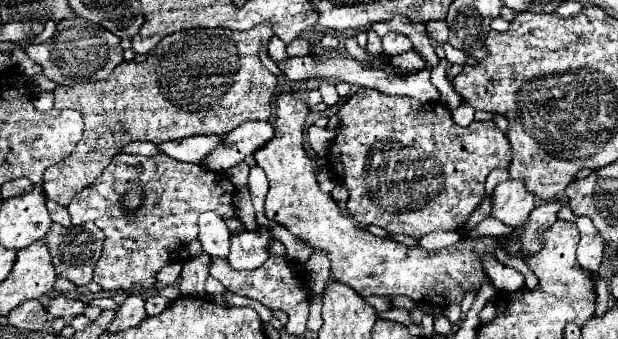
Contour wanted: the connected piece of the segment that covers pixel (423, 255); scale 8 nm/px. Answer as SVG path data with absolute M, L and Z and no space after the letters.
M279 92L277 110L275 110L275 136L261 146L253 158L265 170L269 178L269 192L265 200L265 214L269 220L283 224L291 234L299 236L313 248L329 252L333 278L351 286L359 296L395 296L403 294L421 304L447 306L461 304L467 290L479 290L487 280L487 274L481 266L481 254L495 252L495 248L505 248L509 240L521 236L523 252L527 256L535 254L541 248L539 240L545 228L557 222L557 212L561 210L561 200L543 202L537 206L527 226L521 226L511 236L505 238L461 238L457 244L447 246L437 252L427 252L423 248L409 248L391 238L379 238L371 232L357 226L353 218L341 214L339 204L325 192L321 192L315 176L315 162L305 150L305 120L309 108L303 100L295 98L291 92Z

